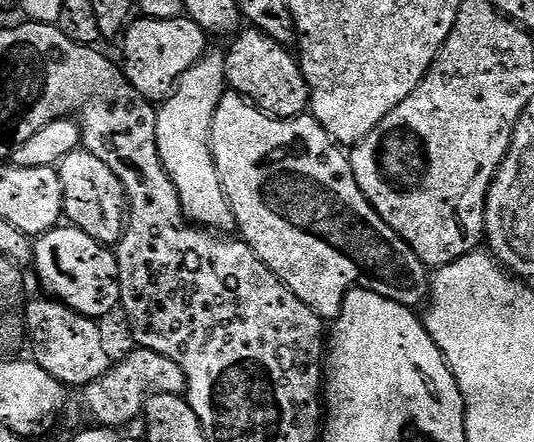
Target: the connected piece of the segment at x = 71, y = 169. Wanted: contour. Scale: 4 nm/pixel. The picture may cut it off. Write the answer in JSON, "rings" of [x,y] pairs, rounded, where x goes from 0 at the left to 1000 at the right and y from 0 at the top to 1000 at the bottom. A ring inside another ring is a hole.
{"rings":[[[154,335],[129,344],[129,353],[110,364],[107,382],[118,428],[124,500],[152,525],[174,534],[174,543],[213,559],[230,541],[230,525],[238,518],[238,439],[227,407],[212,398],[204,371],[189,371],[182,353]]]}

